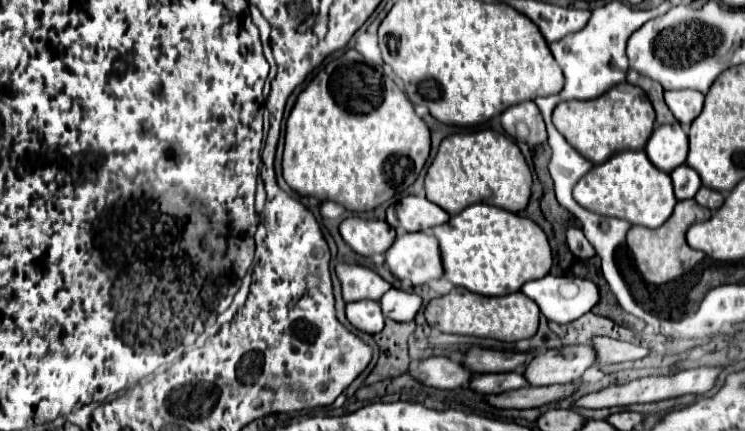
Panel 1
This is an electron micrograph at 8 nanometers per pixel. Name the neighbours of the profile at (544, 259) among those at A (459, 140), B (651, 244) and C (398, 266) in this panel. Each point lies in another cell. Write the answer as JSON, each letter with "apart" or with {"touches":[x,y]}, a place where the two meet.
{"A":{"touches":[489,204]},"B":"apart","C":{"touches":[439,251]}}

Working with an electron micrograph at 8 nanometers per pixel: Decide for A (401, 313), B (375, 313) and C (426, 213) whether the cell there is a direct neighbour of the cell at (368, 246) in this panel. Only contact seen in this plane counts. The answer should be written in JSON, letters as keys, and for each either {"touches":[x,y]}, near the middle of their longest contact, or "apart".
{"A":"apart","B":"apart","C":{"touches":[390,225]}}

